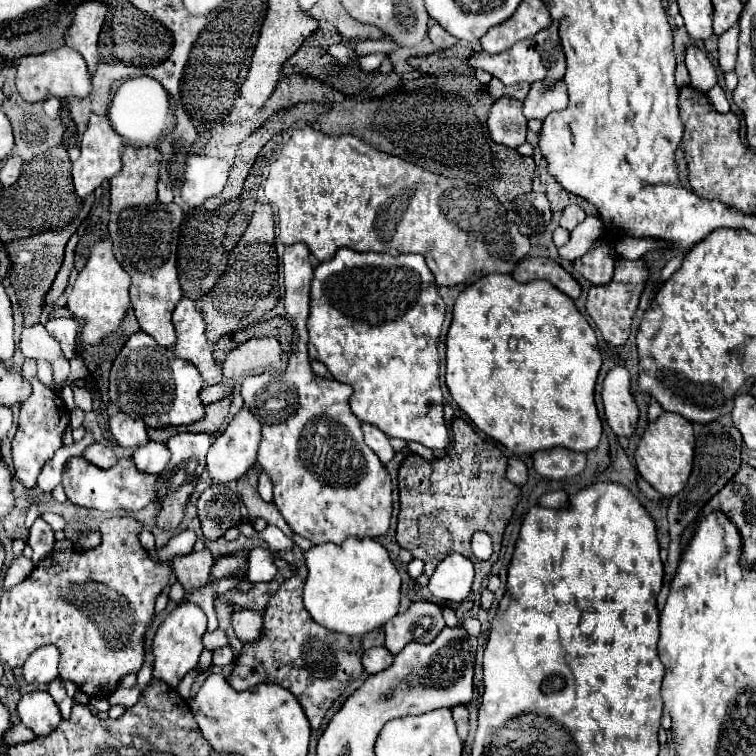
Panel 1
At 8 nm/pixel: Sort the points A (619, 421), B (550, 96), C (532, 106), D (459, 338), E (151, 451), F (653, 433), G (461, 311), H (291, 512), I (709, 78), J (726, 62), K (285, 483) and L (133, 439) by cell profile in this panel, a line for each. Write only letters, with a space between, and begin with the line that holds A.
A
B C
D G
E
F
H K
I
J
L

